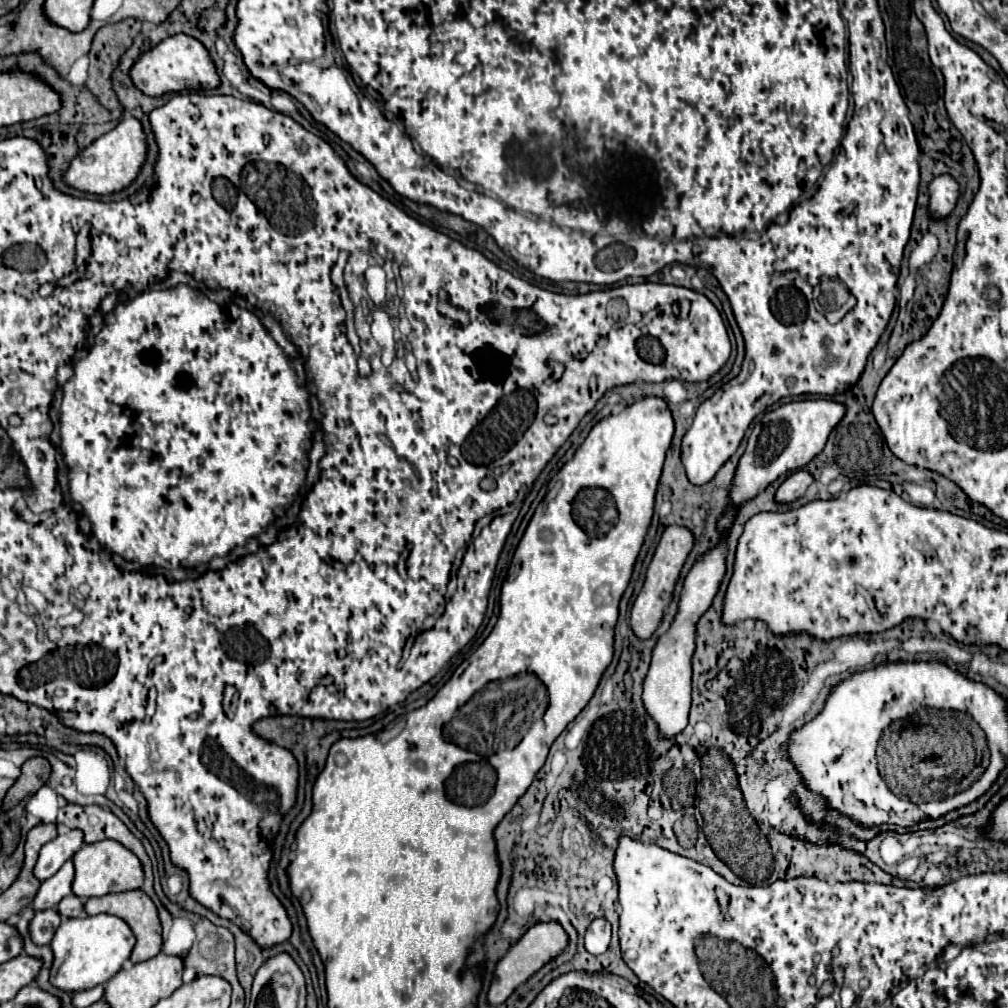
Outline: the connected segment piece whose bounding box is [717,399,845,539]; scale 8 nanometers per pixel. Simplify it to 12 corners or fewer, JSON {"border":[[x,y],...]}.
{"border":[[803,399],[755,423],[717,521],[823,451],[841,403]]}

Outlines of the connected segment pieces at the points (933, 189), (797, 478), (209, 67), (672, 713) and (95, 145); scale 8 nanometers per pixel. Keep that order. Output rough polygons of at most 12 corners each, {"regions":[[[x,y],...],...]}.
{"regions":[[[951,175],[929,183],[929,215],[947,219],[959,199]],[[797,471],[781,483],[777,503],[793,503],[813,483],[807,471]],[[185,33],[129,69],[151,97],[219,87],[207,49]],[[727,543],[697,557],[677,615],[651,653],[643,707],[663,739],[689,721],[695,625],[711,607]],[[123,115],[71,159],[63,181],[93,195],[139,175],[147,143]]]}

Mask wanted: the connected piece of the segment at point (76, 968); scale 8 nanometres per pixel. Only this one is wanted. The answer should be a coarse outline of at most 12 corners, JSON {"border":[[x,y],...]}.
{"border":[[113,915],[65,919],[51,939],[51,985],[109,981],[133,951]]}

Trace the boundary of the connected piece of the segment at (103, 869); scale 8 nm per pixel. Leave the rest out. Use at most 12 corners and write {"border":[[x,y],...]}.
{"border":[[111,839],[73,855],[79,899],[143,885],[139,859]]}

